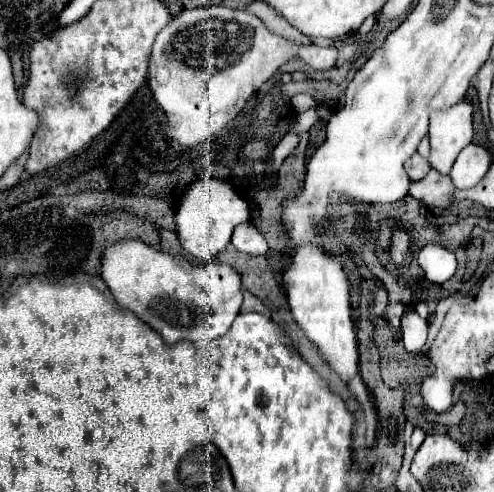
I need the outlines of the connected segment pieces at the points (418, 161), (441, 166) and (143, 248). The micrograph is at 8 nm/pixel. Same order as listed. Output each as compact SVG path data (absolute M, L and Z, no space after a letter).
M414 153L414 155L404 163L404 167L406 167L406 173L408 173L408 177L410 177L412 181L424 179L424 177L428 175L428 171L430 171L430 165L426 163L426 159L424 159L420 153Z
M460 101L430 117L430 165L448 175L458 153L472 143L472 105Z
M142 239L116 241L106 247L102 253L100 277L108 285L116 303L158 331L166 345L174 345L178 341L204 345L224 335L242 305L240 275L230 265L190 265L182 257L156 251Z

